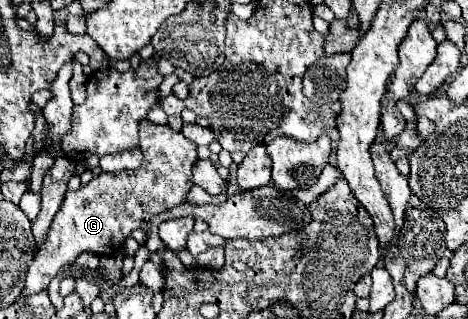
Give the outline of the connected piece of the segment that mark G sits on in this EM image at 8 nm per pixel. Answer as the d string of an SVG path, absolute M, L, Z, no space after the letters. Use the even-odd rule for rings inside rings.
M142 119L140 147L144 161L138 169L100 173L80 189L66 191L64 203L52 221L48 237L36 251L34 263L28 269L24 295L46 291L48 283L60 273L60 269L74 263L82 251L92 251L96 255L116 253L140 221L150 221L154 215L184 203L192 185L192 165L198 161L196 145L184 139L182 133L174 133L168 125L154 125L148 119Z

